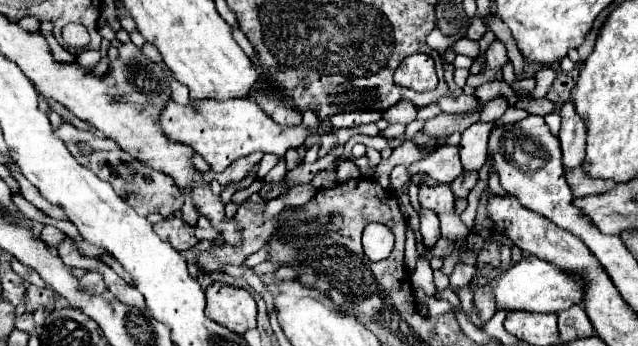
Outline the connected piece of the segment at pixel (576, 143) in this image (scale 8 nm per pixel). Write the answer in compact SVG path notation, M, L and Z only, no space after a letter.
M569 99L561 105L559 115L563 119L561 131L559 131L559 141L561 141L561 151L563 151L563 165L567 169L573 169L573 167L583 165L583 161L585 161L587 127L585 127L585 121L575 111L573 99Z

